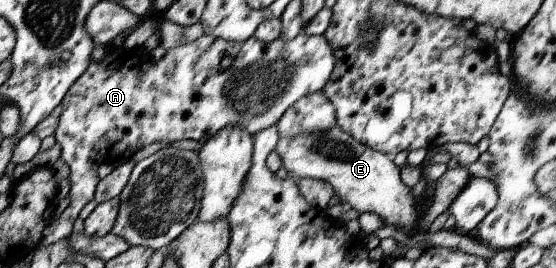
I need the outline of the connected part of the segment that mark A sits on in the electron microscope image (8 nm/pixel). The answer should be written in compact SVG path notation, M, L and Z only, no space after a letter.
M302 32L299 33L295 38L293 38L293 40L287 40L287 42L283 42L283 40L279 39L275 39L273 42L270 43L266 43L263 42L261 40L259 40L257 37L253 36L250 39L245 40L245 42L231 42L231 41L227 41L227 40L223 40L223 38L219 38L219 37L213 37L211 38L210 35L207 34L203 34L201 35L197 40L194 40L193 42L187 43L187 44L183 44L181 46L177 46L177 48L171 47L171 48L167 48L166 52L165 52L165 56L163 56L163 58L161 58L161 60L159 60L159 62L157 62L157 64L155 64L155 62L152 63L148 63L148 62L143 62L143 61L148 61L148 60L142 60L141 64L136 65L135 67L131 66L131 60L127 60L129 54L125 53L124 51L119 51L117 47L112 47L112 48L108 48L105 52L105 56L100 60L100 61L95 61L95 60L91 60L91 64L89 64L89 66L87 66L87 71L82 75L79 76L79 79L73 84L73 86L71 86L70 90L67 92L67 95L65 96L65 98L63 98L62 100L62 113L59 116L59 122L57 122L57 128L55 128L55 130L53 130L53 136L55 136L56 142L58 144L60 144L61 146L61 154L60 154L60 158L61 160L63 160L65 162L65 164L67 164L67 166L69 166L70 168L70 174L69 174L69 179L70 179L70 191L67 197L69 197L71 200L69 202L69 205L67 206L67 208L60 214L60 216L58 217L58 219L53 220L51 223L49 223L46 227L45 230L43 230L43 240L41 242L41 244L43 245L47 245L47 244L53 244L54 242L57 242L58 240L61 240L62 238L68 238L68 236L71 236L72 233L72 228L73 225L75 224L75 220L77 220L77 217L79 216L79 212L81 212L81 209L87 204L89 203L91 200L93 200L97 185L99 184L99 176L97 175L97 170L100 167L111 165L114 166L114 162L120 162L120 164L125 163L127 160L129 160L127 158L127 156L124 156L125 152L132 150L133 148L137 148L137 150L141 150L141 148L144 148L145 146L148 146L149 144L152 144L153 142L175 142L175 140L195 140L195 142L207 142L207 140L209 140L209 138L211 138L211 136L215 136L215 134L217 134L217 132L221 132L223 130L223 128L227 128L227 126L241 126L241 128L245 128L245 130L247 130L247 132L249 132L249 136L254 137L255 134L257 134L257 132L261 132L261 130L265 130L266 128L269 128L269 126L273 126L273 124L277 124L279 122L279 119L281 118L281 116L283 116L283 114L285 114L285 112L287 112L287 110L289 110L289 108L291 108L291 106L293 106L293 104L295 104L295 102L297 102L297 100L301 100L301 98L303 98L303 96L307 96L307 94L313 94L313 92L319 92L322 90L323 87L326 86L329 77L331 76L331 73L333 72L334 66L335 66L335 57L333 54L333 49L331 48L331 46L329 46L329 42L327 42L327 39L325 38L325 36L323 35L313 35L313 36L307 36L307 34L303 34Z

